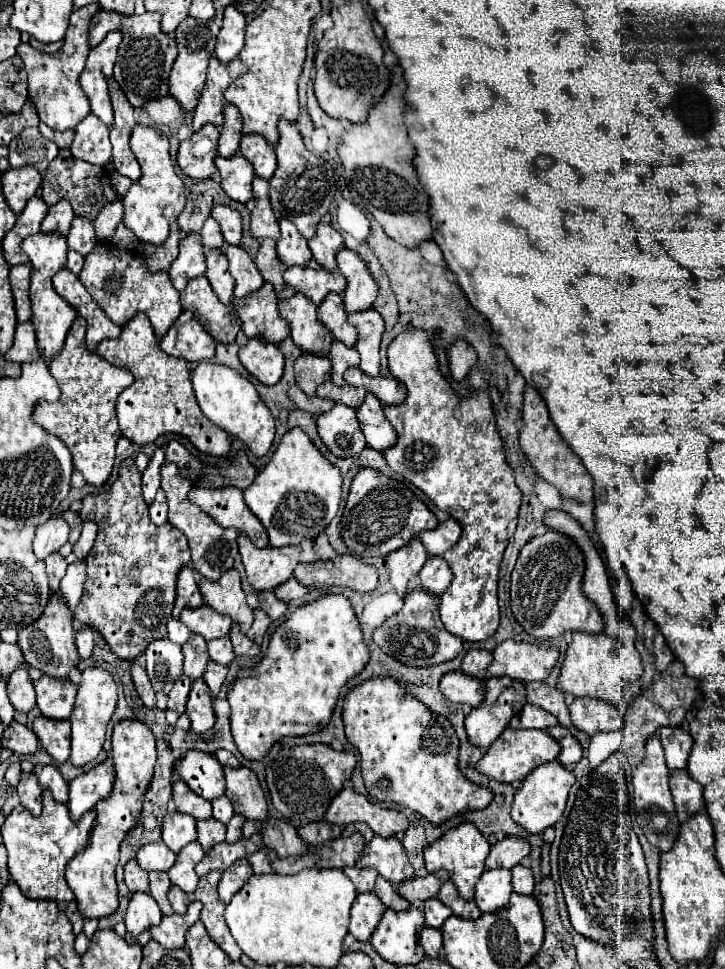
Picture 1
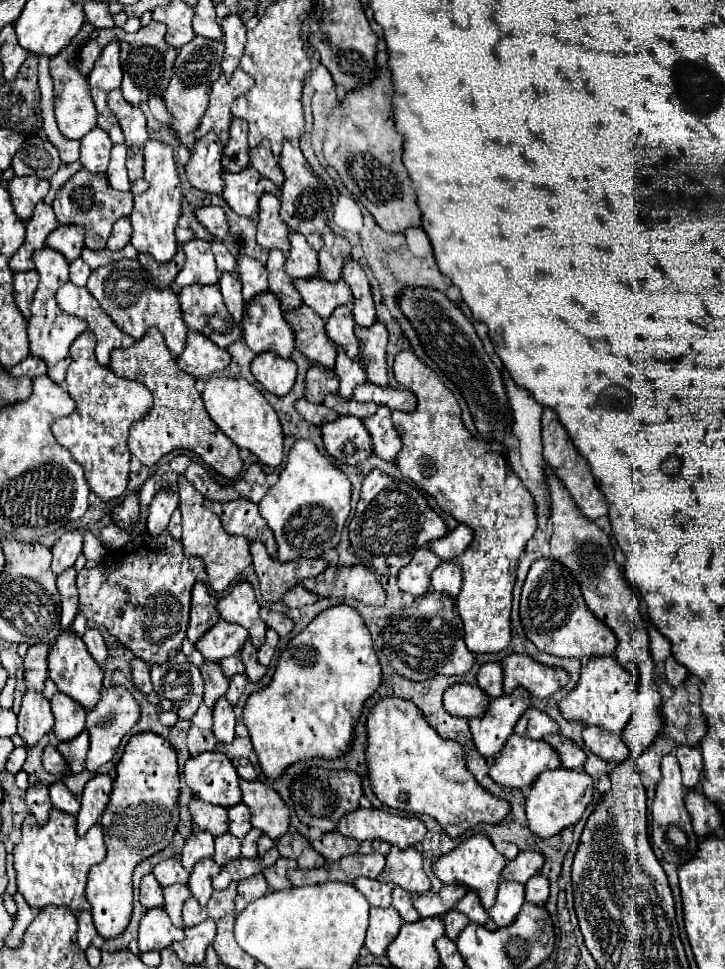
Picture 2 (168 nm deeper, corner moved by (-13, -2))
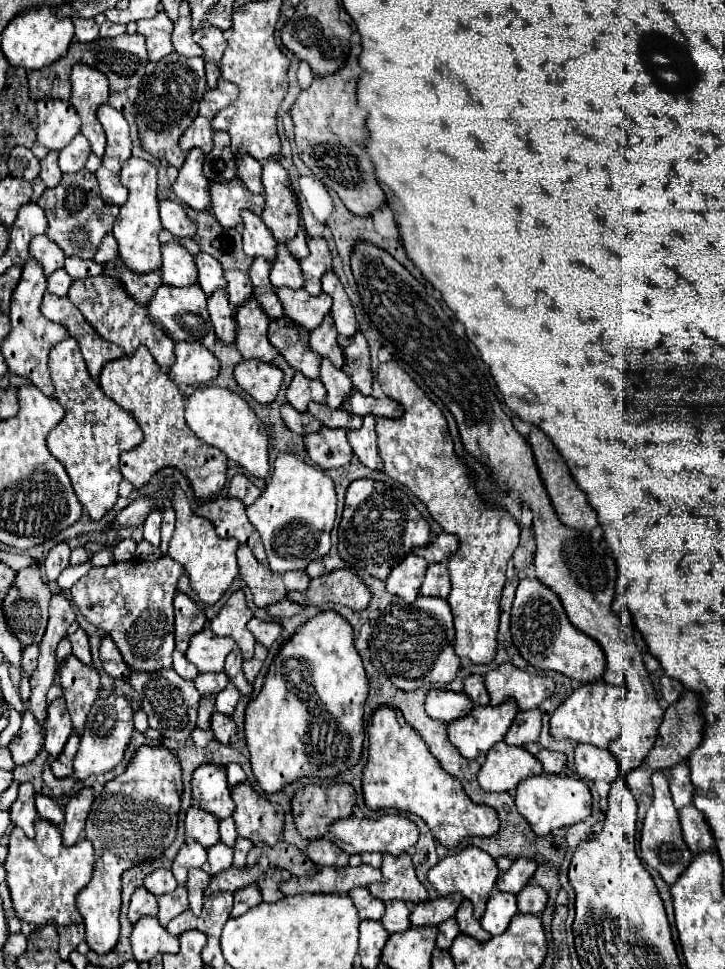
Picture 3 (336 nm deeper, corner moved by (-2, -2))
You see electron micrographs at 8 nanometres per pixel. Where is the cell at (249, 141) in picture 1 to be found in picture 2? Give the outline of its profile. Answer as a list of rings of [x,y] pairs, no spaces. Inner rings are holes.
[[[264,141],[264,143],[260,143],[258,147],[250,149],[250,165],[252,165],[262,177],[270,179],[276,187],[282,187],[282,183],[284,183],[284,173],[282,173],[282,169],[278,167],[278,161],[276,161],[276,157],[274,157],[272,151],[270,151],[270,143],[268,143],[268,141]]]

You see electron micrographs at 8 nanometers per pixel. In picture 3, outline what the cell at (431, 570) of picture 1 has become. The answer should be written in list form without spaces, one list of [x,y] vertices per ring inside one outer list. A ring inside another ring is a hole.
[[[445,563],[429,565],[427,567],[427,575],[423,579],[421,595],[423,597],[441,597],[441,599],[447,599],[449,589],[451,589],[451,583],[449,583],[447,565]]]

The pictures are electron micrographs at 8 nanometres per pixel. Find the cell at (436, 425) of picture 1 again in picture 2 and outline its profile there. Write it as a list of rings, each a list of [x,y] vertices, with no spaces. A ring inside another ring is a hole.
[[[404,349],[394,359],[394,377],[400,387],[412,391],[418,399],[418,407],[414,413],[392,411],[392,423],[402,439],[402,449],[396,457],[396,465],[402,475],[412,479],[418,487],[430,493],[440,509],[452,515],[458,523],[468,525],[474,531],[474,539],[468,549],[456,559],[462,567],[462,591],[456,597],[458,613],[464,623],[464,641],[472,653],[498,653],[504,651],[510,643],[510,609],[512,609],[512,587],[516,581],[518,557],[524,551],[528,539],[536,531],[536,507],[534,499],[522,481],[514,475],[510,465],[506,463],[506,447],[500,443],[486,443],[482,439],[474,439],[462,423],[460,407],[454,395],[444,387],[444,383],[410,351]]]

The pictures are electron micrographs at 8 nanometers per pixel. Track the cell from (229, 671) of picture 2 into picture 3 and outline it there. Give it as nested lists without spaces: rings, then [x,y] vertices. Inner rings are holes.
[[[225,671],[219,673],[199,673],[195,679],[195,687],[201,695],[205,693],[219,693],[221,689],[225,689],[225,685],[229,683],[229,677]]]

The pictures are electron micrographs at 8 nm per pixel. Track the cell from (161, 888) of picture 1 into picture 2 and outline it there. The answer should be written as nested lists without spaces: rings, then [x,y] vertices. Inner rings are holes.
[[[172,885],[172,887],[164,887],[164,899],[166,899],[166,913],[170,915],[172,923],[176,927],[184,927],[182,923],[182,905],[186,899],[190,899],[192,893],[186,885]]]

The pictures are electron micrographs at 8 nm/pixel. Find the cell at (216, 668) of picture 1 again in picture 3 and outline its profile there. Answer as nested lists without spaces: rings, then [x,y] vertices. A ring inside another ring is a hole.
[[[227,683],[227,689],[221,691],[221,693],[217,693],[215,707],[217,707],[217,711],[221,711],[223,715],[231,715],[233,709],[235,709],[235,705],[237,705],[237,701],[239,701],[239,691],[237,691],[237,687],[235,687],[233,683]]]

